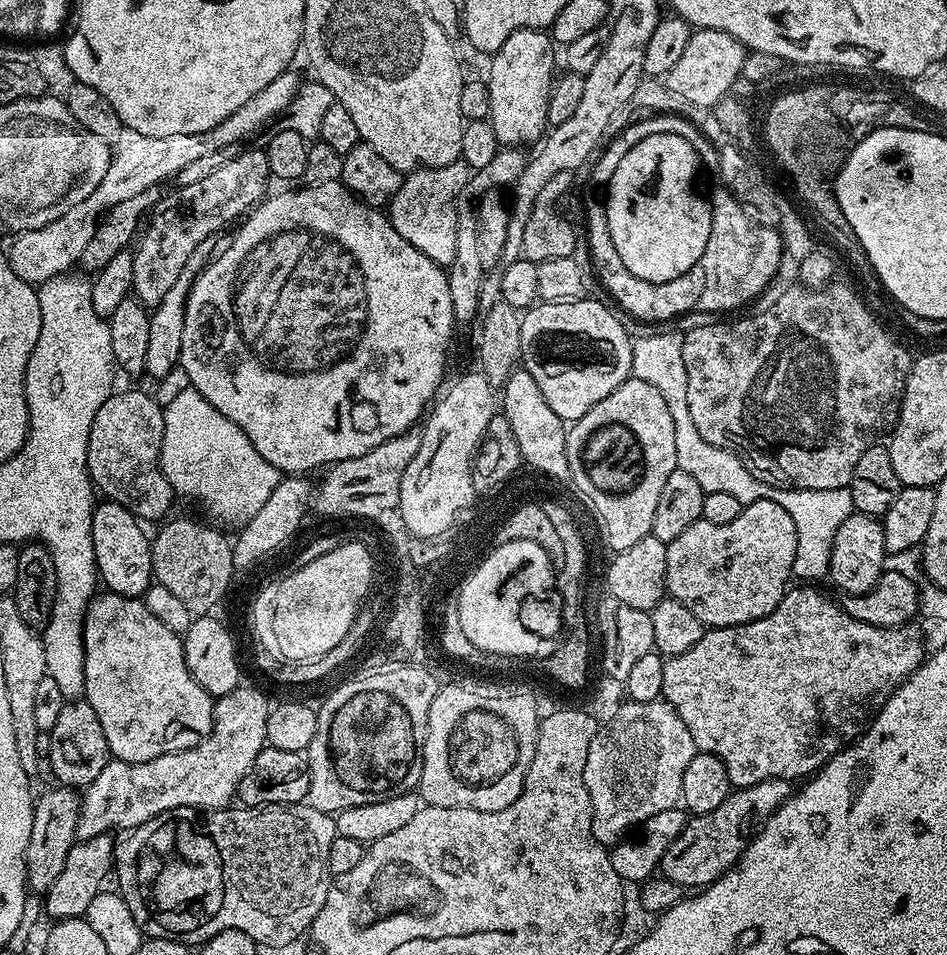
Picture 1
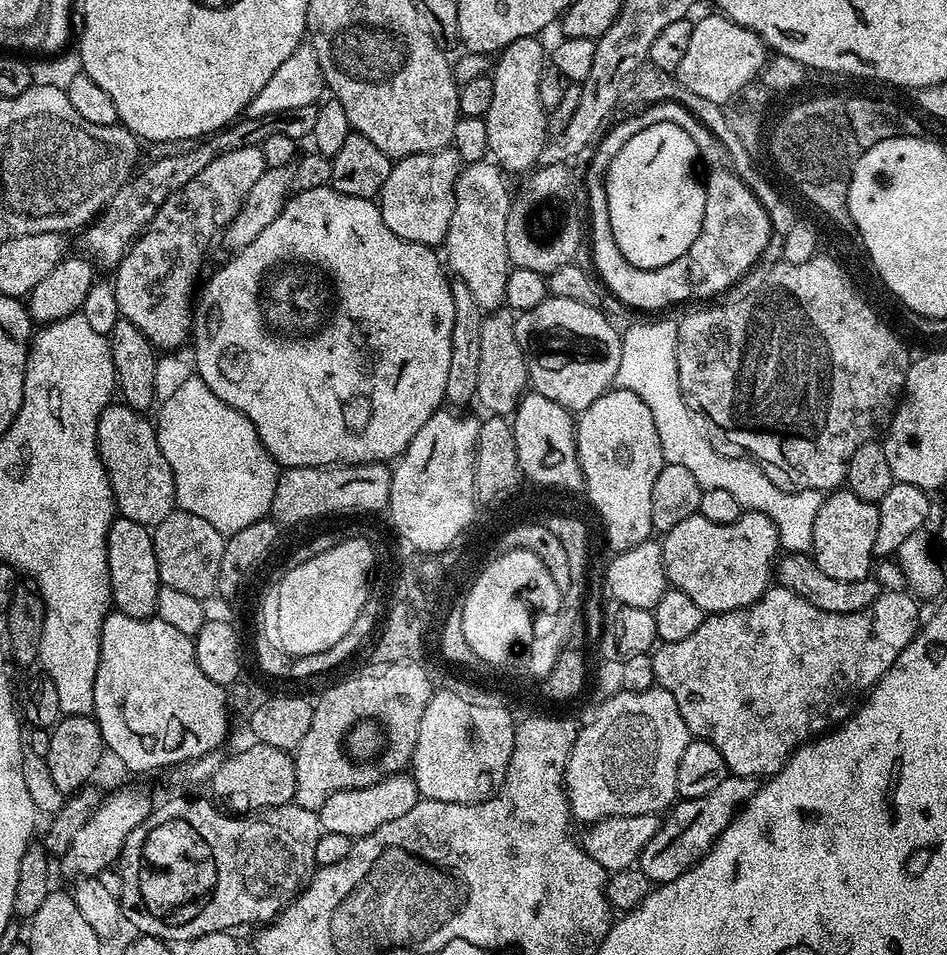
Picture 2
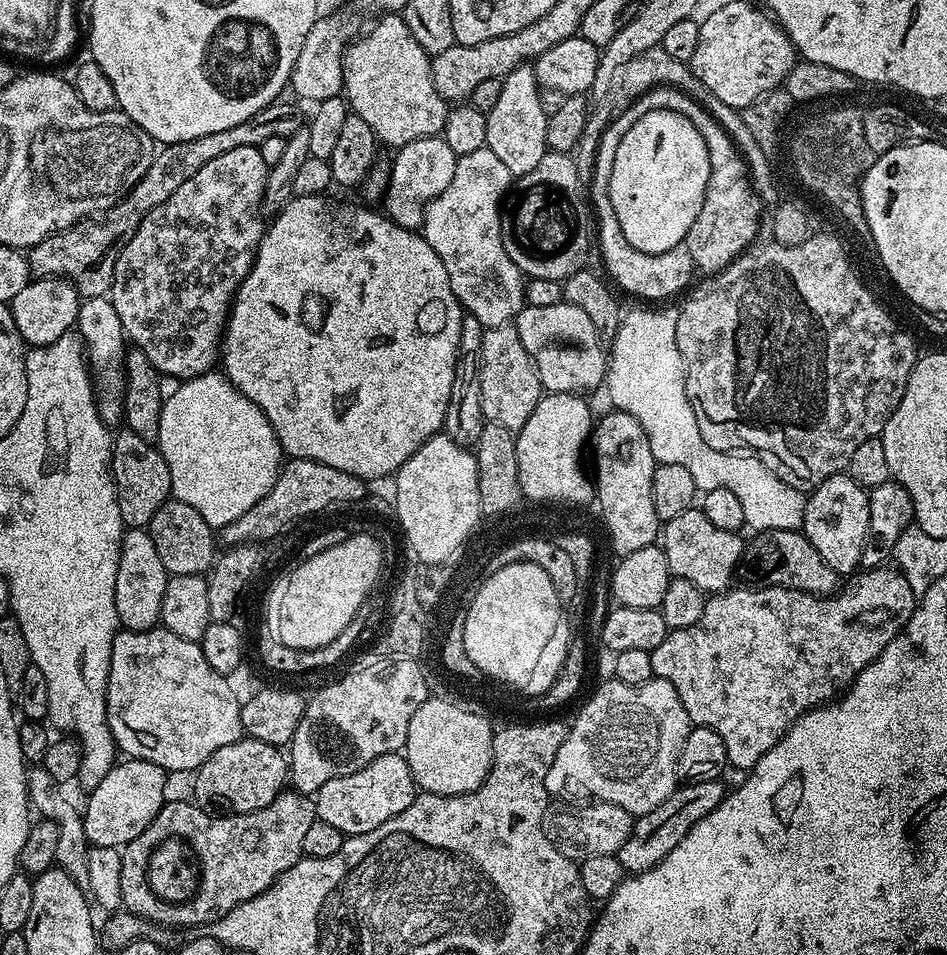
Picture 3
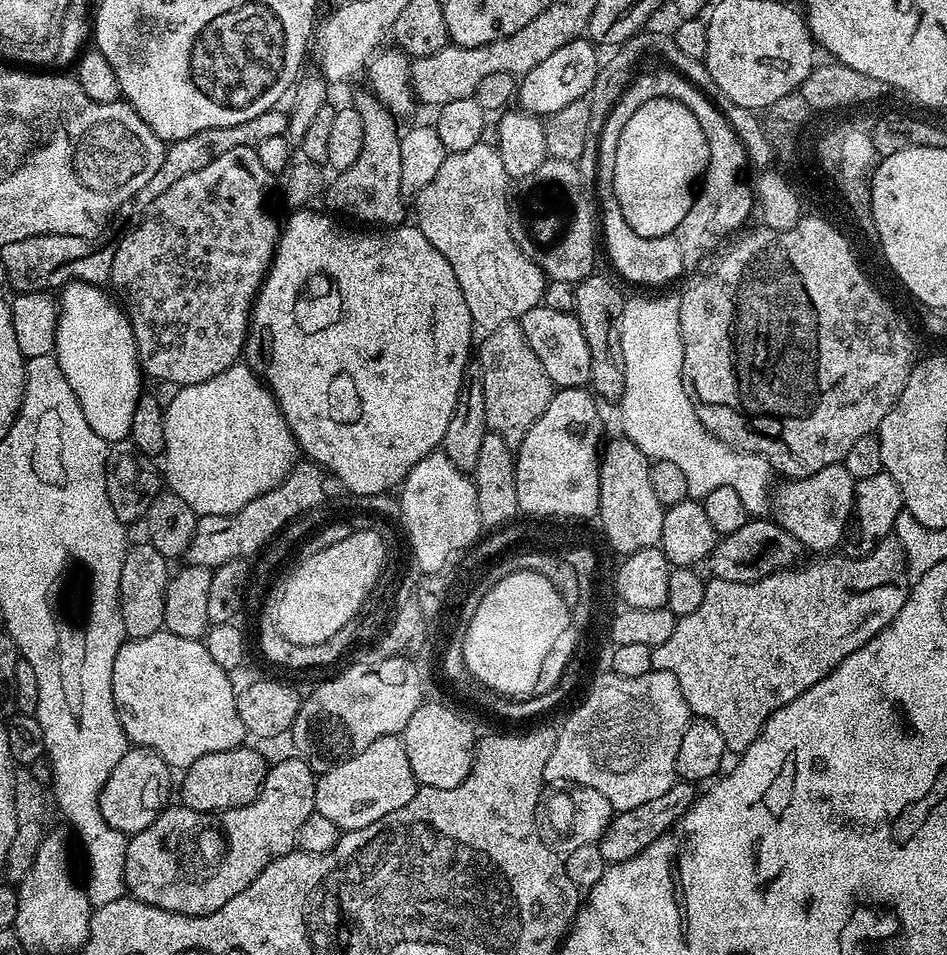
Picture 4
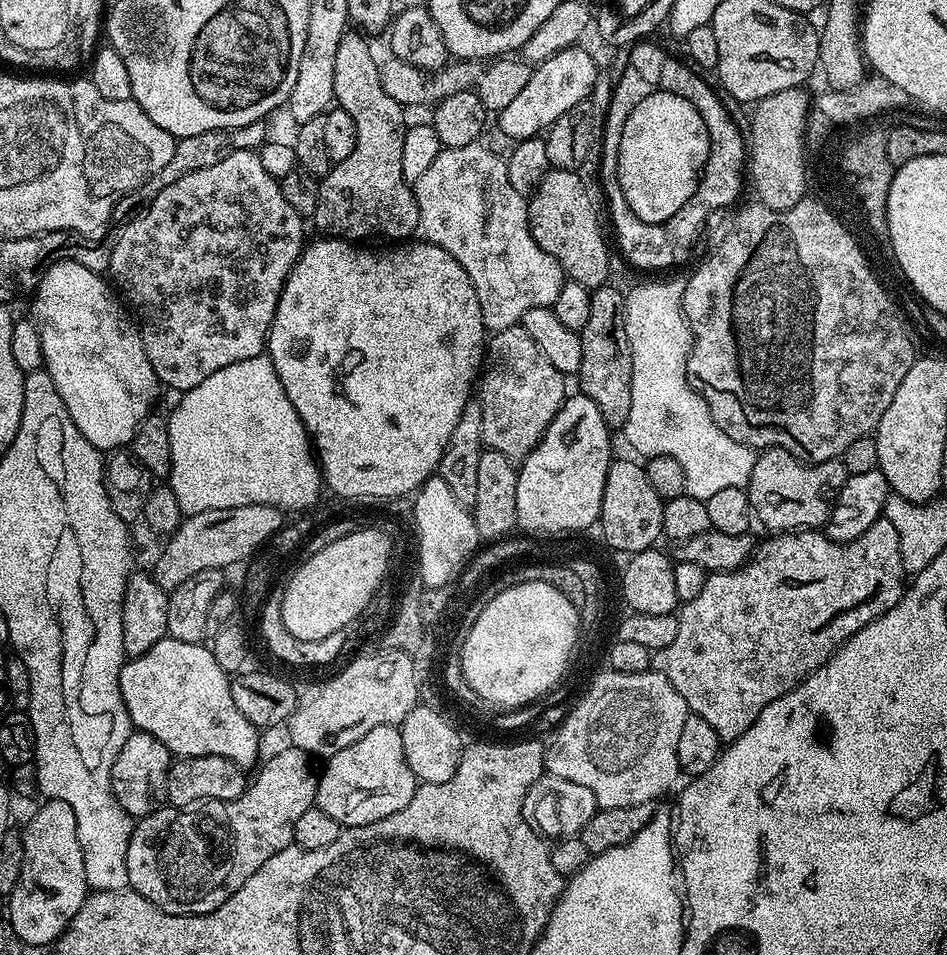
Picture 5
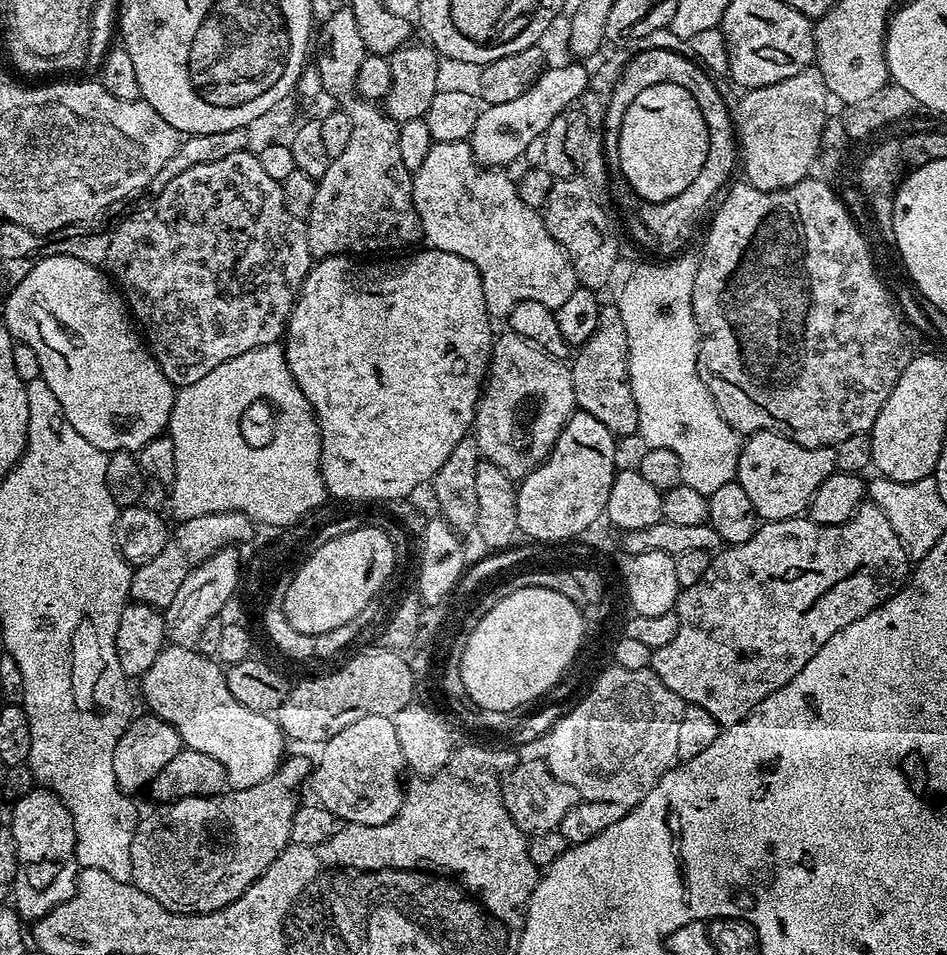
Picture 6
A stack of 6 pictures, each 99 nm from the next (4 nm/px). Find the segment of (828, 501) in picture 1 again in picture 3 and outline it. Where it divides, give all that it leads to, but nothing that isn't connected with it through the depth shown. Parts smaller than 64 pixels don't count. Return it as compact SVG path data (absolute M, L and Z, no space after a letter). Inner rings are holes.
M642 306L646 308L636 308L633 312L625 311L620 318L620 325L616 327L616 335L611 337L610 340L610 359L608 362L608 370L606 373L606 389L608 388L608 396L612 399L611 407L613 409L630 414L642 426L642 430L648 435L650 442L650 450L654 454L657 464L673 464L674 466L682 466L690 474L690 478L694 478L694 486L701 493L709 492L710 490L718 490L725 488L730 490L738 497L738 503L742 506L742 511L746 514L744 519L745 525L751 529L753 533L769 532L770 530L797 530L804 523L804 511L806 510L806 502L808 501L807 495L801 492L800 489L790 486L786 482L782 482L775 476L772 471L764 465L763 460L756 454L737 454L735 451L719 452L710 446L706 446L706 442L702 438L702 434L698 430L698 422L694 410L688 401L686 394L686 386L684 385L684 363L682 362L682 354L678 350L678 342L676 341L676 313L677 309L662 308L666 306Z

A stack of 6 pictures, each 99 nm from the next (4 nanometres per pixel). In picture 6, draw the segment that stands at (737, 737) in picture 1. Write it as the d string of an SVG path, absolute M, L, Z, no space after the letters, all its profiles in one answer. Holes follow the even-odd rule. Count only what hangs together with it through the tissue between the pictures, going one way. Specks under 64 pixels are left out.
M871 502L861 504L853 516L841 524L816 524L807 518L761 523L745 544L721 547L713 555L710 566L706 574L702 574L701 580L694 582L694 586L680 589L674 609L676 617L680 619L678 634L674 634L673 640L666 646L653 651L651 671L655 672L667 688L674 690L674 694L678 694L678 698L682 698L685 704L702 706L702 710L707 710L710 718L714 718L721 726L737 724L752 713L752 708L758 706L762 698L786 686L786 682L790 682L790 678L794 678L794 674L798 674L798 670L802 670L802 666L806 666L806 662L810 662L810 658L814 658L814 654L818 654L818 650L822 650L822 646L826 646L826 642L830 642L830 638L834 638L834 634L842 630L842 626L850 626L850 622L870 614L870 610L884 603L905 583L909 572L910 557L905 552L902 541L899 540L886 514Z

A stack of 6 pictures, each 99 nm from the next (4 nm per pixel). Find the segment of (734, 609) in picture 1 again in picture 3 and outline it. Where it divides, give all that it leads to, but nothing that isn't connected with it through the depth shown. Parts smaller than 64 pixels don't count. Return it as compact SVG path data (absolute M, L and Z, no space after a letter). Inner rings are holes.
M696 506L662 524L662 547L672 575L686 578L686 582L694 582L694 586L705 594L727 592L733 587L732 575L737 575L746 543L745 537L742 537L740 532L714 526L714 522L710 522L710 518L706 518L706 514Z

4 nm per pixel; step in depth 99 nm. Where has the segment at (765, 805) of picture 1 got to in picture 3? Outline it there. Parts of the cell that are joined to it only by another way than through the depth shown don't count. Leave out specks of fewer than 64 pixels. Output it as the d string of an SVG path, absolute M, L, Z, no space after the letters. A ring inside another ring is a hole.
M720 780L684 784L677 787L676 791L670 794L670 798L662 802L662 806L654 806L654 810L646 815L635 817L630 838L622 842L615 854L625 873L639 874L665 860L670 850L674 850L674 846L678 846L678 842L682 842L686 834L690 834L692 827L723 802L726 788L722 785Z

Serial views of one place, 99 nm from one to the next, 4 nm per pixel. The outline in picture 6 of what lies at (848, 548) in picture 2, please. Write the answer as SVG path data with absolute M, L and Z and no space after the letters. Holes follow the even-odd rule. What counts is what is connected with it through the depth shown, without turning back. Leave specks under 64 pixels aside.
M762 430L751 433L741 443L735 483L746 490L761 521L795 520L807 513L808 501L818 486L822 486L828 475L835 471L835 447L807 448L782 434Z

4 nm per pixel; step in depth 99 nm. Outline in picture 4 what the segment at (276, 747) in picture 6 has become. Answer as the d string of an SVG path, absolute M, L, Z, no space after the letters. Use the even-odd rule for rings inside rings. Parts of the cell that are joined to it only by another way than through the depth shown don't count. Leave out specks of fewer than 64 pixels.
M167 630L150 634L150 638L125 639L118 658L114 658L112 675L118 722L135 747L157 752L173 770L189 768L202 754L239 748L245 743L232 679L210 658L203 639L178 638Z

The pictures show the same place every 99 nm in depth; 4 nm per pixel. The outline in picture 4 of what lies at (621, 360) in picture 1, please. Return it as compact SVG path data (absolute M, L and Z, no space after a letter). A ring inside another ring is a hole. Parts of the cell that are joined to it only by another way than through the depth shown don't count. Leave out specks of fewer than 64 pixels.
M541 306L526 310L526 314L520 316L518 323L522 326L522 334L526 334L526 342L530 342L530 350L538 354L542 370L546 370L557 389L583 388L591 381L590 346L586 346L586 334L582 334L582 326L576 315Z

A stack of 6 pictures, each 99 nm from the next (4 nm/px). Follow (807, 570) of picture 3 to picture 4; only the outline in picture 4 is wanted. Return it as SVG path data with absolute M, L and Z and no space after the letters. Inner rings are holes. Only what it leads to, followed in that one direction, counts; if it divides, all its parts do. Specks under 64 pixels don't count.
M749 518L746 526L742 526L742 530L717 539L714 550L708 555L706 567L712 571L711 575L715 579L734 582L735 584L753 584L770 574L781 572L783 568L793 567L801 559L801 557L799 558L800 552L802 553L802 545L775 520L771 518Z

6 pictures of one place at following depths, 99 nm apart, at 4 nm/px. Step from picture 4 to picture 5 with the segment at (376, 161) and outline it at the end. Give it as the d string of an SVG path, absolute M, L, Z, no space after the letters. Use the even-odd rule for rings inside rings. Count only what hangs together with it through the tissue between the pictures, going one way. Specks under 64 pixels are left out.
M359 31L345 32L334 57L335 103L354 118L358 142L354 142L354 151L333 164L319 181L318 206L310 220L316 223L317 233L328 238L368 242L371 236L381 236L384 242L404 242L415 237L412 235L417 235L420 226L416 193L402 174L406 109L382 90L380 64L363 38Z

